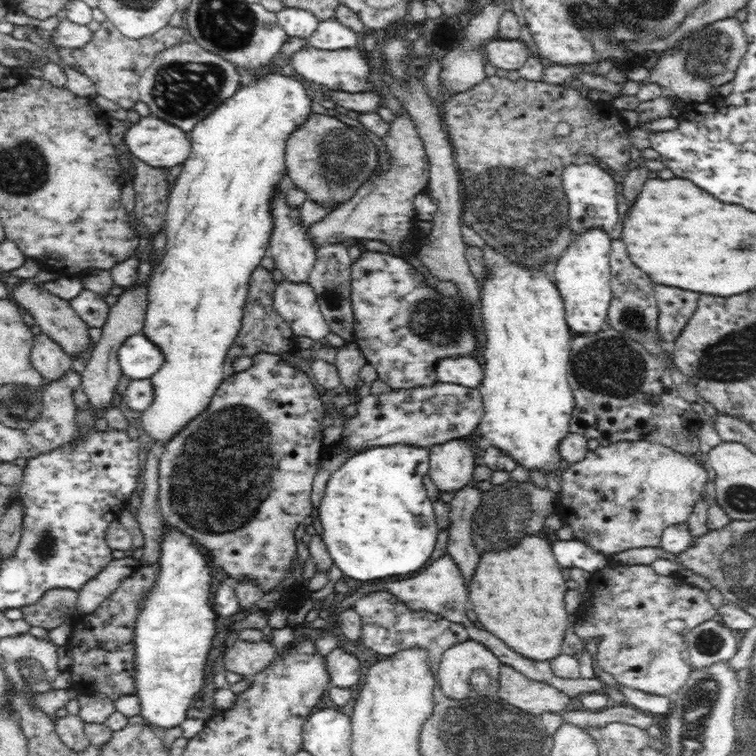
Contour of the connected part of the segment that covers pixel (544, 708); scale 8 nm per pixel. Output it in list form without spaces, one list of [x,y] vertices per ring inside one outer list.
[[[502,664],[498,681],[499,698],[538,717],[546,712],[561,713],[571,699],[548,683],[530,680],[510,665]]]

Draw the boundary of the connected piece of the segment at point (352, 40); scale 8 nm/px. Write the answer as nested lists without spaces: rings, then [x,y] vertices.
[[[334,16],[319,21],[316,32],[313,32],[307,40],[310,45],[319,49],[349,49],[358,44],[358,33]]]

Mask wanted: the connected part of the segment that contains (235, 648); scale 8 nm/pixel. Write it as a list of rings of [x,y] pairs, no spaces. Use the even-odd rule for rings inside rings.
[[[264,638],[259,643],[237,640],[227,650],[223,658],[224,670],[251,678],[262,672],[274,660],[274,647],[270,639]]]

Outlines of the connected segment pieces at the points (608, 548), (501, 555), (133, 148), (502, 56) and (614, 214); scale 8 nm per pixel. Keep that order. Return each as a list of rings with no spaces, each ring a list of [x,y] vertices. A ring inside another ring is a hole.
[[[640,439],[600,445],[595,450],[589,450],[586,458],[572,463],[561,476],[564,478],[560,480],[560,504],[568,510],[568,522],[572,522],[568,525],[574,529],[574,538],[584,540],[606,560],[613,554],[631,548],[660,546],[663,530],[671,524],[686,521],[692,514],[693,506],[697,498],[702,496],[708,479],[706,469],[691,456],[680,454],[657,442]]]
[[[526,536],[516,544],[516,548],[481,555],[478,569],[469,587],[469,607],[478,615],[484,630],[494,634],[516,654],[534,662],[554,660],[563,653],[562,642],[572,622],[572,615],[565,607],[565,595],[569,589],[561,569],[545,539]]]
[[[144,116],[126,132],[130,152],[153,167],[181,165],[191,154],[185,130],[152,116]]]
[[[493,38],[484,46],[484,54],[496,68],[517,70],[530,58],[530,49],[517,38]]]
[[[591,162],[571,163],[563,168],[560,180],[563,182],[563,190],[566,192],[566,199],[570,200],[570,229],[574,236],[584,229],[598,227],[607,233],[618,224],[618,198],[616,197],[616,183],[612,175],[606,173],[604,165],[594,165]]]

